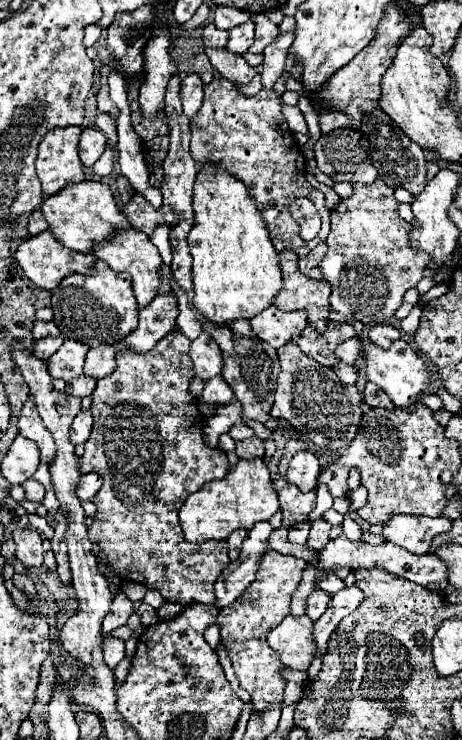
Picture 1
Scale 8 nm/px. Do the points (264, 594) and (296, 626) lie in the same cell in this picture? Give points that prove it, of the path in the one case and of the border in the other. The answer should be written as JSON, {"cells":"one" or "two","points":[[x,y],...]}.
{"cells":"two","points":[[285,666],[280,661],[280,656],[268,645],[267,638],[270,631],[275,629],[291,614]]}

